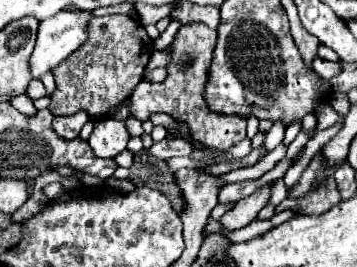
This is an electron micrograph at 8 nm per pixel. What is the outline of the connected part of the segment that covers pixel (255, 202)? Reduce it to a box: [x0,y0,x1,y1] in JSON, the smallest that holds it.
[220,183,274,231]

